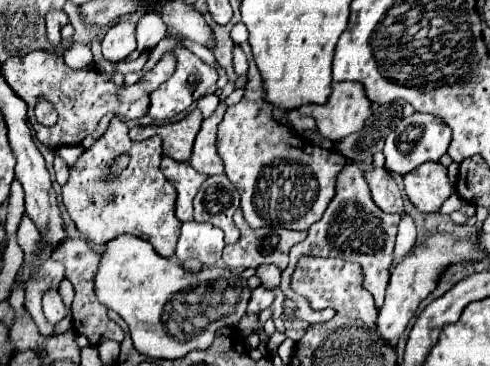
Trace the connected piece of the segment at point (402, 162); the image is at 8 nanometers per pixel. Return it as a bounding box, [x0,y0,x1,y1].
[383,112,451,174]

